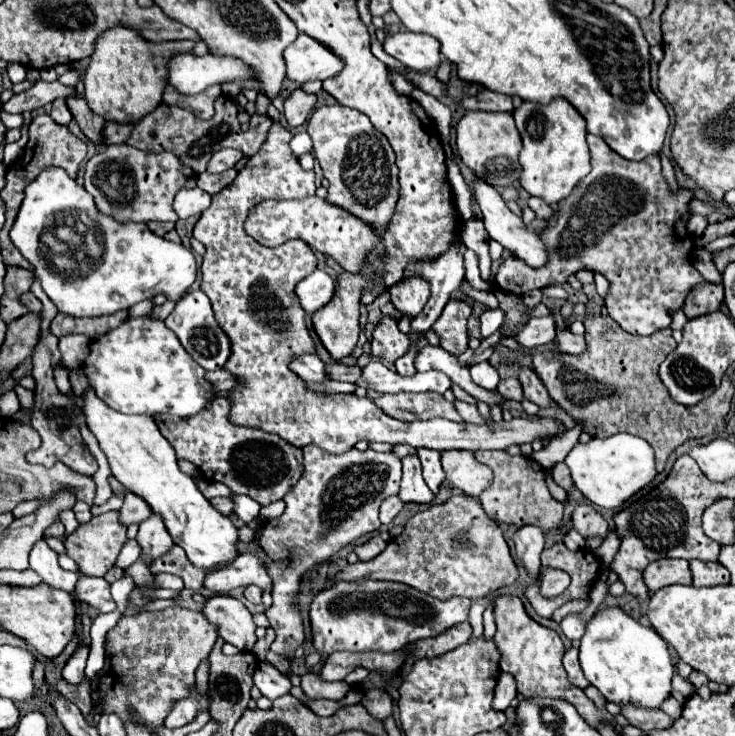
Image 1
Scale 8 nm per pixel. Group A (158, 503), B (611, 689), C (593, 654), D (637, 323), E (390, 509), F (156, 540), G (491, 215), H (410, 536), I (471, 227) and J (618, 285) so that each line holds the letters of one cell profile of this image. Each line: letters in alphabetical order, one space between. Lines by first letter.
A
B C
D J
E
F
G
H
I

